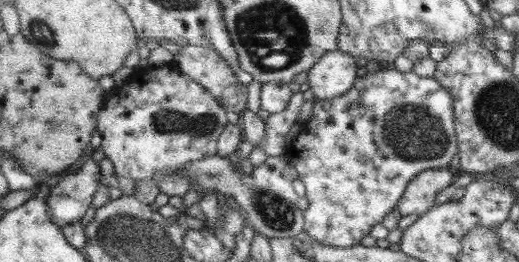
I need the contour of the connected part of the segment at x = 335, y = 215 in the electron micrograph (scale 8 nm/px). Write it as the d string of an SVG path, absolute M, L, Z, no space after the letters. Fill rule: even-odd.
M383 67L373 73L366 72L345 95L316 100L312 115L290 145L293 151L287 153L287 162L298 171L309 200L305 209L305 231L327 246L356 246L374 223L383 221L382 217L396 207L404 197L406 186L417 174L432 168L445 169L457 154L452 101L433 78Z

